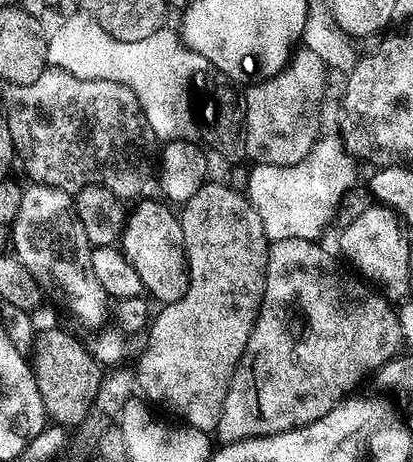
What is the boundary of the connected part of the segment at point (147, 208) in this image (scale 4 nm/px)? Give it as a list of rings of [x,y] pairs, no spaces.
[[[155,197],[137,201],[132,207],[126,218],[124,232],[120,235],[119,249],[123,250],[127,258],[134,258],[130,264],[134,264],[145,291],[150,289],[150,284],[170,284],[172,270],[178,264],[188,264],[180,219],[178,216],[170,216],[166,208],[160,208],[160,200]]]

